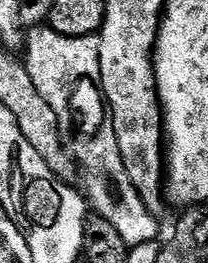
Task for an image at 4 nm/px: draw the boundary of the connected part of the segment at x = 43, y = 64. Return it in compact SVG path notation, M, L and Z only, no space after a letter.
M50 26L32 27L25 38L25 65L30 79L36 85L45 102L57 115L60 131L68 131L74 125L71 102L78 85L100 82L100 42L96 35L89 37L62 36Z

